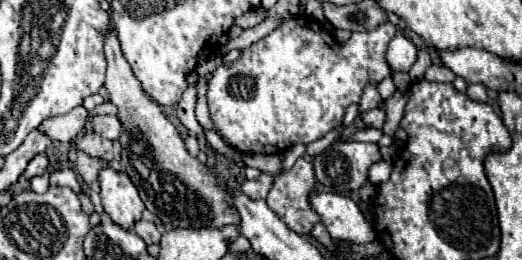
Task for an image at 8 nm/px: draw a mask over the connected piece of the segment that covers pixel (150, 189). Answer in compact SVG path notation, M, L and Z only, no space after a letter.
M113 27L105 33L105 57L107 57L107 79L105 89L109 91L109 101L119 107L119 119L123 123L121 135L121 163L137 187L145 207L157 215L163 225L171 227L223 227L239 225L239 215L231 205L227 187L219 183L215 171L199 163L183 145L173 123L161 113L161 107L149 99L141 89L141 83L133 75L129 63L125 61L119 39Z

